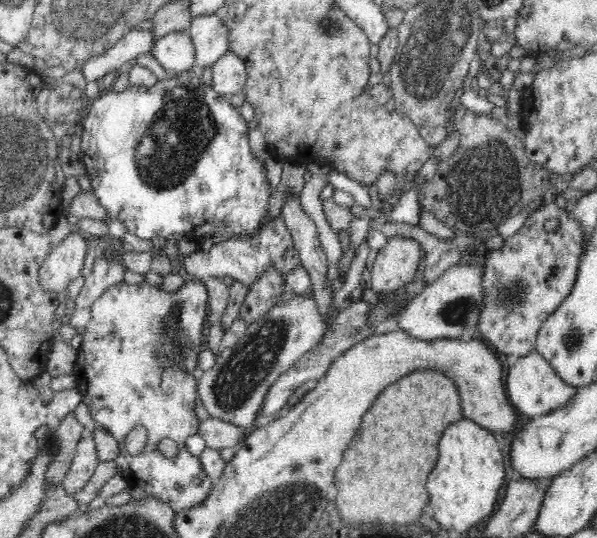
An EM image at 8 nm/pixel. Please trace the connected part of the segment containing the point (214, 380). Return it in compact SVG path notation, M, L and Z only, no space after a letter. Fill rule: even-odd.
M299 297L277 303L266 315L263 315L256 323L250 324L247 330L239 337L234 347L223 348L216 359L216 365L209 370L200 371L197 375L196 394L201 399L204 408L211 417L227 421L235 426L243 428L255 428L259 418L259 407L264 395L272 383L295 363L303 355L306 355L313 347L321 343L323 337L323 323L318 306L314 299Z

